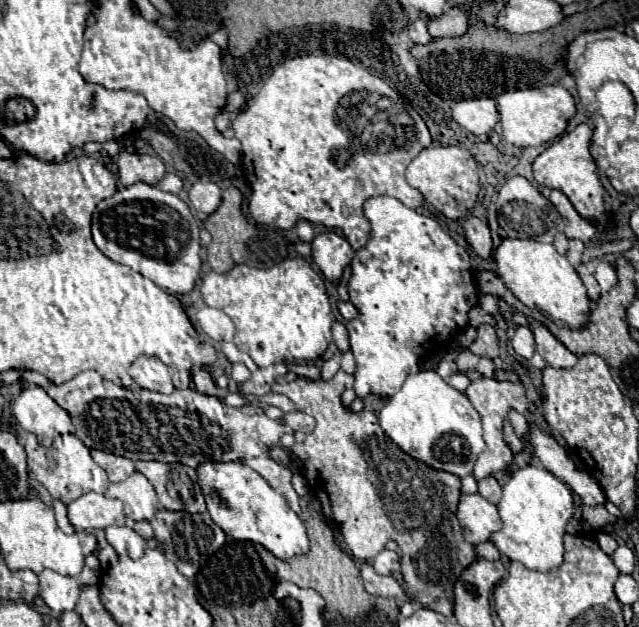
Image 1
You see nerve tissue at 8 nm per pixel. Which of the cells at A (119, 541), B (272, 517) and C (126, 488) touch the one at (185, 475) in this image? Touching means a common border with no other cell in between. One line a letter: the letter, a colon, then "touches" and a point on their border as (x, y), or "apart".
A: apart
B: touches (201, 489)
C: touches (151, 485)

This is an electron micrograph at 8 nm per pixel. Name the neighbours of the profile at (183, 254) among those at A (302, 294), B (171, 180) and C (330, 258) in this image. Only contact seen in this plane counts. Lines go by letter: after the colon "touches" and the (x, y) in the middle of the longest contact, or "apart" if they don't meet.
A: touches (199, 278)
B: touches (165, 191)
C: apart

